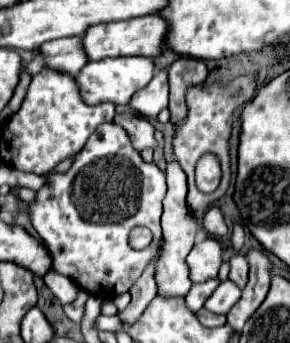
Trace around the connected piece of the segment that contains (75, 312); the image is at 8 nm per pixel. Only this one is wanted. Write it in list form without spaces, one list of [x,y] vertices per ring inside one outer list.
[[[80,290],[78,292],[78,298],[72,302],[72,304],[68,304],[68,306],[64,306],[64,312],[66,312],[66,316],[72,320],[72,322],[82,322],[82,318],[84,318],[84,304],[86,304],[86,300],[88,300],[88,292],[86,290]]]

